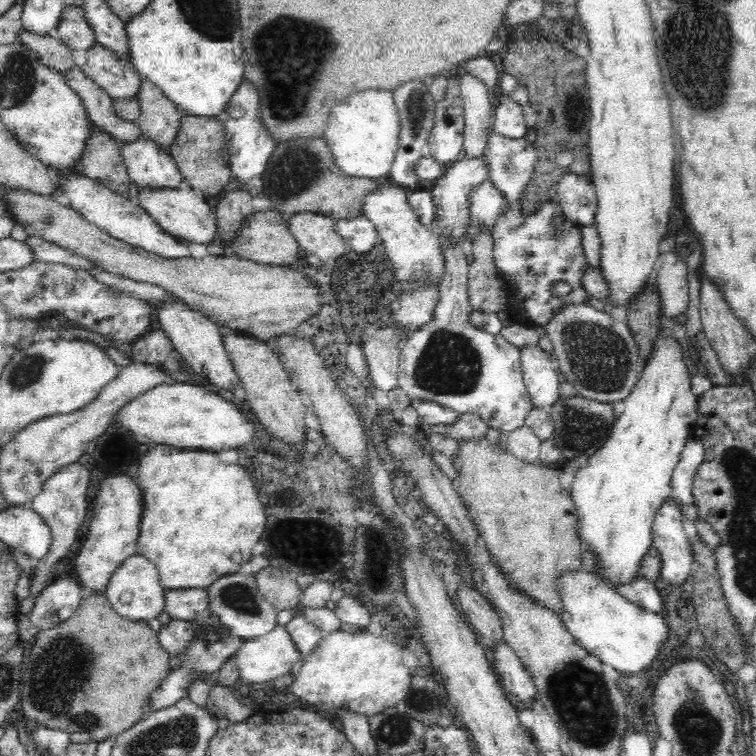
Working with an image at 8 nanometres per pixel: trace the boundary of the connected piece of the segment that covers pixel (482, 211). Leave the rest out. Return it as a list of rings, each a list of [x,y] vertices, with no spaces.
[[[488,179],[478,184],[478,186],[471,192],[470,213],[472,213],[472,228],[478,223],[486,223],[490,229],[493,228],[498,211],[505,207],[505,202],[501,192]]]

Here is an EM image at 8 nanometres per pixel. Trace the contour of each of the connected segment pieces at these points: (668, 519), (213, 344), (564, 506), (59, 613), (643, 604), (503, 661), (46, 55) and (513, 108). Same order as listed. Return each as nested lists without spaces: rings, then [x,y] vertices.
[[[664,503],[653,524],[653,544],[661,558],[661,573],[672,586],[682,586],[688,576],[695,575],[690,542],[682,528],[681,507]]]
[[[169,303],[158,307],[160,330],[166,334],[173,348],[180,352],[186,364],[192,368],[196,376],[206,378],[212,386],[222,390],[236,390],[240,388],[240,377],[235,372],[229,352],[226,351],[223,334],[218,325],[203,316],[200,312],[191,310],[185,303]]]
[[[482,440],[478,443],[460,443],[458,446],[459,453],[453,458],[452,462],[454,470],[456,470],[458,474],[455,481],[457,485],[456,489],[467,508],[467,514],[471,522],[475,525],[475,529],[479,533],[481,543],[484,544],[489,552],[491,562],[493,562],[493,565],[500,571],[502,577],[506,578],[506,581],[509,582],[509,586],[513,588],[513,592],[525,596],[530,602],[537,603],[538,606],[546,610],[555,612],[559,617],[562,616],[562,614],[564,614],[564,603],[562,603],[562,587],[558,580],[561,580],[562,577],[569,573],[575,574],[583,570],[584,564],[582,564],[583,552],[581,551],[581,543],[575,531],[574,503],[568,490],[562,488],[560,478],[558,478],[558,471],[542,466],[539,463],[524,464],[524,462],[518,460],[515,456],[512,456],[506,450],[500,448],[500,446],[491,446],[486,440]]]
[[[56,578],[56,582],[36,598],[29,619],[39,631],[50,630],[72,618],[84,595],[74,580]]]
[[[638,576],[632,584],[626,584],[626,587],[618,588],[616,592],[626,597],[626,600],[629,600],[632,604],[638,605],[638,608],[643,608],[652,614],[662,614],[664,612],[664,602],[662,602],[660,592],[656,590],[656,584],[644,580],[642,576]]]
[[[504,642],[492,646],[493,669],[500,678],[500,683],[509,697],[522,708],[532,709],[532,704],[539,700],[538,691],[532,677],[526,672],[517,654]]]
[[[20,30],[18,41],[34,51],[43,65],[56,69],[64,75],[76,64],[74,56],[70,52],[71,48],[66,46],[56,35],[36,36]]]
[[[511,98],[500,100],[494,109],[492,129],[498,134],[512,140],[520,140],[526,136],[528,126],[524,120],[522,106],[516,104]]]

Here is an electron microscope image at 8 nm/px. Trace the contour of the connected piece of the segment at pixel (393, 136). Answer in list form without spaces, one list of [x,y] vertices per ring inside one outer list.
[[[390,89],[356,92],[338,104],[324,132],[324,140],[340,171],[356,178],[377,179],[386,176],[399,147],[400,121],[394,94]]]

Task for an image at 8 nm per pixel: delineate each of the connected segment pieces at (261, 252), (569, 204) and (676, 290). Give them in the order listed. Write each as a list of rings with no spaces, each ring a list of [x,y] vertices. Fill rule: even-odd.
[[[277,208],[254,212],[254,214],[250,214],[246,218],[242,226],[242,232],[234,240],[236,244],[232,246],[230,251],[227,251],[226,246],[221,246],[220,244],[217,245],[215,250],[260,264],[271,264],[274,266],[294,264],[294,262],[303,258],[303,254],[301,254],[298,239],[294,237],[294,233],[290,232],[290,223],[288,223],[287,217],[286,214],[283,214]]]
[[[566,172],[557,184],[556,202],[568,219],[580,226],[595,222],[597,196],[591,179]]]
[[[667,251],[660,253],[658,267],[658,293],[660,296],[662,316],[672,321],[687,312],[690,297],[686,264]]]

